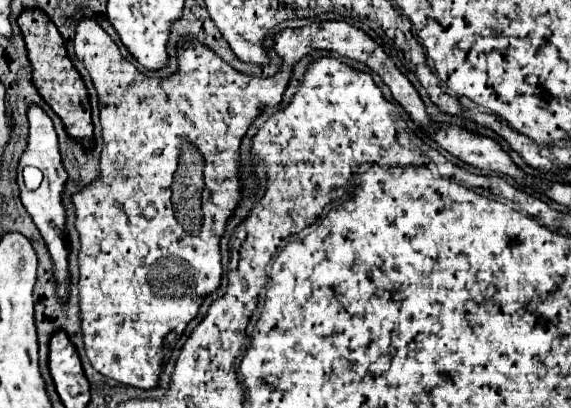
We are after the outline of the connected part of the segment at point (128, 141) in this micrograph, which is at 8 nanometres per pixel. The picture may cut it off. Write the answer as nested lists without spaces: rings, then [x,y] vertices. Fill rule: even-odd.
[[[82,19],[78,23],[78,31],[76,31],[76,37],[74,37],[74,47],[76,47],[76,55],[78,59],[84,63],[84,67],[88,69],[92,81],[94,81],[94,87],[98,91],[98,97],[100,97],[100,121],[102,121],[102,139],[104,139],[104,147],[102,147],[102,155],[100,155],[100,167],[102,167],[102,181],[94,181],[90,187],[86,187],[82,193],[74,195],[74,205],[76,205],[76,229],[80,233],[80,241],[82,241],[82,251],[80,251],[80,311],[82,311],[82,331],[84,331],[84,347],[86,347],[86,355],[92,363],[92,367],[102,373],[104,377],[110,377],[118,383],[126,383],[130,387],[140,387],[140,389],[154,389],[158,387],[158,381],[160,381],[160,373],[162,373],[162,363],[164,363],[164,339],[174,333],[176,339],[182,335],[182,331],[186,329],[186,325],[198,315],[198,309],[202,305],[202,299],[208,297],[210,293],[214,293],[218,287],[220,287],[220,279],[222,279],[222,265],[220,265],[220,239],[224,235],[224,229],[226,229],[226,223],[228,219],[234,215],[234,209],[238,207],[240,199],[242,199],[242,183],[240,183],[240,163],[238,163],[238,157],[240,157],[240,143],[248,131],[248,127],[254,123],[254,119],[266,109],[266,107],[276,107],[280,101],[282,101],[282,95],[288,87],[288,69],[292,69],[304,55],[312,53],[314,49],[320,49],[320,51],[332,51],[332,53],[338,53],[342,57],[348,57],[348,59],[354,59],[354,61],[360,61],[364,65],[368,65],[374,73],[378,73],[382,77],[382,81],[390,87],[392,91],[392,97],[406,109],[406,113],[410,117],[414,117],[414,123],[416,125],[422,125],[426,127],[430,123],[428,115],[426,115],[426,107],[418,95],[418,91],[412,87],[412,83],[398,71],[398,67],[394,65],[394,61],[384,53],[384,49],[372,39],[368,37],[364,31],[344,23],[344,21],[324,21],[324,23],[310,23],[302,29],[286,29],[282,33],[278,33],[278,39],[276,39],[276,53],[284,59],[284,65],[282,65],[282,73],[274,75],[274,77],[250,77],[250,75],[244,75],[244,73],[238,73],[236,69],[232,69],[226,61],[222,61],[212,49],[204,47],[202,43],[180,43],[178,47],[178,61],[180,61],[180,71],[168,79],[156,79],[156,77],[148,77],[148,75],[142,75],[132,63],[128,63],[118,45],[110,39],[110,35],[94,21],[94,19]],[[184,143],[190,143],[194,145],[202,157],[204,157],[204,191],[202,191],[202,211],[204,211],[204,225],[202,225],[202,231],[200,235],[192,237],[192,235],[186,235],[182,233],[180,225],[176,217],[174,217],[174,209],[172,209],[172,201],[170,201],[170,185],[172,185],[172,179],[174,179],[174,173],[176,173],[176,167],[178,167],[178,147],[182,147]]]

